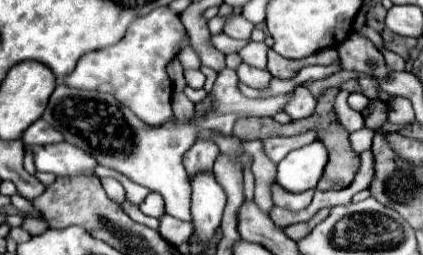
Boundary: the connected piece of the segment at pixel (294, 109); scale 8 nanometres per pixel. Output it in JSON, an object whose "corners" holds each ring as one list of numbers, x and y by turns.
{"corners":[[301,85,301,87,295,89,293,99,285,107,285,113,289,113,293,119,305,119,305,117,313,115,315,105,317,105,315,97]]}

